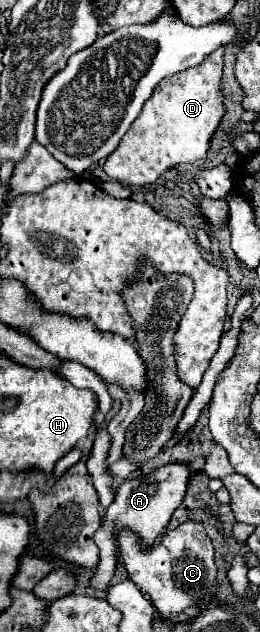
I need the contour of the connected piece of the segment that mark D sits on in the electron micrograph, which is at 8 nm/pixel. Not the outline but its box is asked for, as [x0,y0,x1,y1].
[104,50,226,186]

